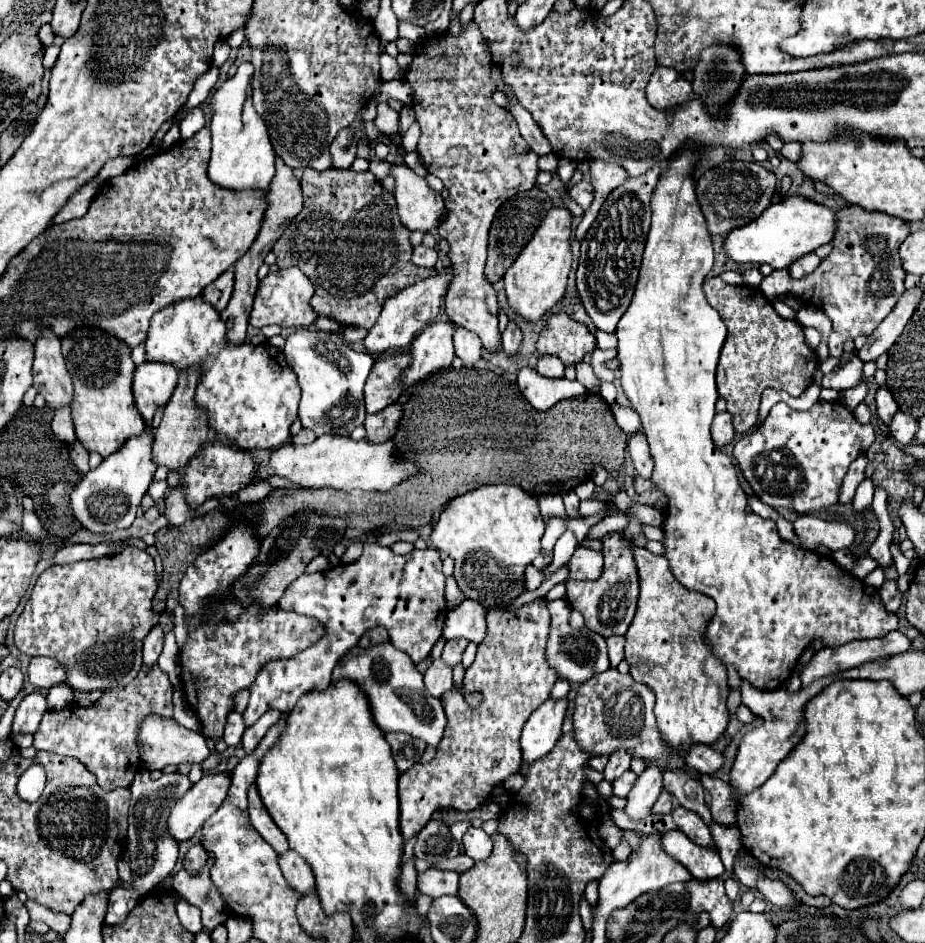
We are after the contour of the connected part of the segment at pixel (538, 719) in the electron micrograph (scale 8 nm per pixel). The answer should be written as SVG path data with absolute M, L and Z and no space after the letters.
M547 699L539 709L535 709L521 733L521 751L523 763L533 763L545 757L561 737L561 725L565 719L567 701Z

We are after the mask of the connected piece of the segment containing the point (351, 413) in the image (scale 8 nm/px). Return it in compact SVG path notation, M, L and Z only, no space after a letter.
M299 329L285 339L283 347L287 365L297 375L301 387L299 419L305 429L315 431L317 435L329 433L329 423L363 423L365 405L363 405L363 387L373 367L373 357L349 349L341 333L325 333Z

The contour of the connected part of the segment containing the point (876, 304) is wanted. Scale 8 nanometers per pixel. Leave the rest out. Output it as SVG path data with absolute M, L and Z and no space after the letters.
M853 205L841 207L835 211L833 251L829 253L829 257L825 257L821 261L819 269L815 269L815 273L811 273L809 277L803 277L803 279L793 279L787 273L787 269L777 269L769 277L763 279L761 291L769 299L775 295L793 295L801 301L801 305L813 303L817 309L827 313L827 317L833 323L833 331L829 335L829 353L831 353L831 357L841 357L843 355L843 343L847 339L855 339L859 335L871 335L879 327L879 323L891 313L897 299L905 291L905 287L903 287L905 271L901 267L897 249L907 235L909 235L909 225L897 217L889 217L883 213L865 213L863 209L857 209Z

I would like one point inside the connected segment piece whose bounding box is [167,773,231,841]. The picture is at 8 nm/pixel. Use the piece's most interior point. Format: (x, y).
(203, 799)

